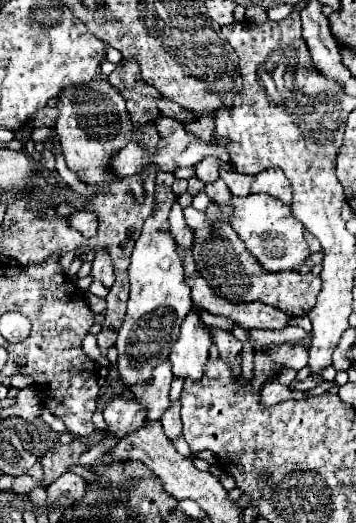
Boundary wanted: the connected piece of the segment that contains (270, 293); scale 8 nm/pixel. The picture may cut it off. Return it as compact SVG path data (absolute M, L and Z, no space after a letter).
M192 205L184 209L184 217L188 227L194 231L194 261L200 275L208 281L216 295L222 295L232 303L252 303L262 301L274 309L288 313L290 317L302 317L312 311L316 305L316 297L322 289L322 281L314 273L268 273L260 267L260 263L244 249L244 243L228 229L228 225L208 225L202 211L196 211Z

